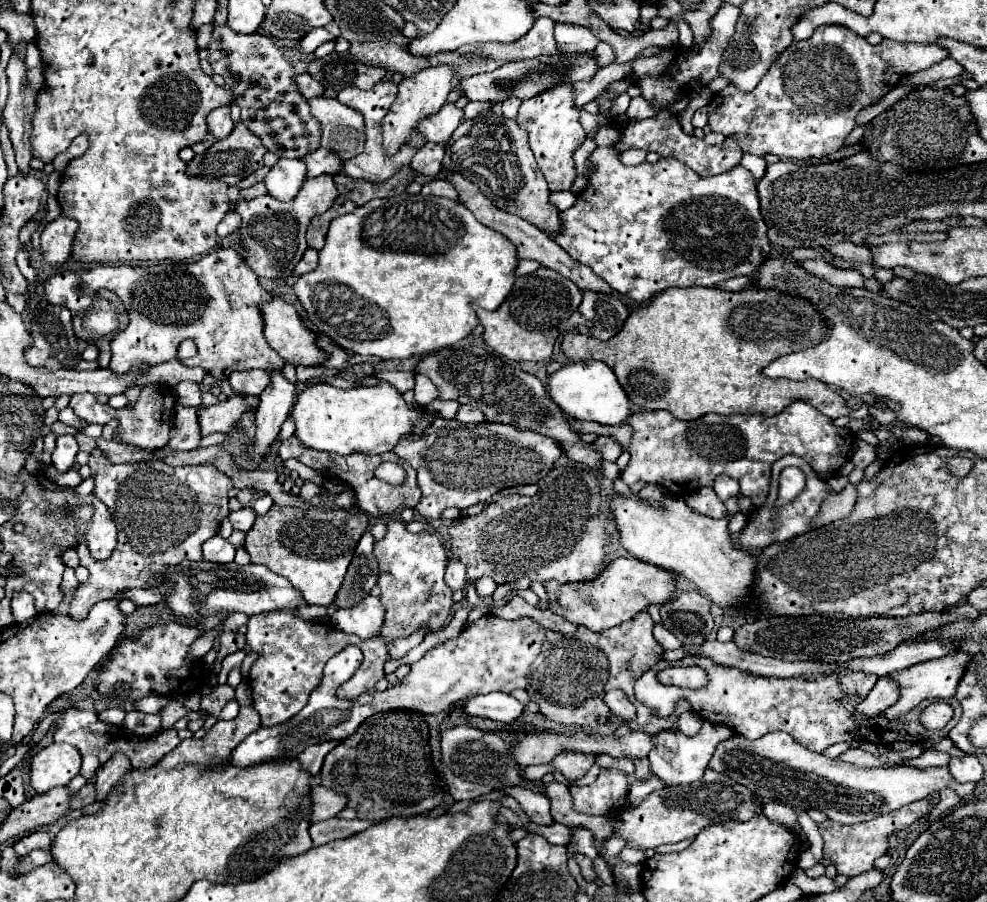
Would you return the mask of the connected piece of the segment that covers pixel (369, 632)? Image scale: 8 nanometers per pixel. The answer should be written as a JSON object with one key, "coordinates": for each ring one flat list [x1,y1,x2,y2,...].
{"coordinates":[[368,596,358,606,340,608,330,616,330,624,348,634,356,634,358,638,378,636,382,626,384,606,376,596]]}

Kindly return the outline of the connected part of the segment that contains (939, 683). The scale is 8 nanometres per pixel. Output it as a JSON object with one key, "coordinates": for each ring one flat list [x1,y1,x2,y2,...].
{"coordinates":[[954,652,954,654,948,654,946,658,940,658,940,660,930,660,930,662,920,662,916,666,910,666,906,670,900,670,900,672,894,672,894,674,888,674,890,680,894,680,898,684,898,690,900,690,900,698,896,704,888,706,882,714,888,722,894,722,898,718,902,718,904,714,908,714,910,710,914,710,920,702,924,700,930,700,930,698,938,698,938,700,946,700,950,696,954,696,956,692,956,686,964,674,964,666,966,666,966,654,962,652]]}

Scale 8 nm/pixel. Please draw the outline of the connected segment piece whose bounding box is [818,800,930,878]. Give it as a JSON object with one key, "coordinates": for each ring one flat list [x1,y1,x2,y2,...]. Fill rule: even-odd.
{"coordinates":[[918,800,918,802,912,802,896,812,890,812,890,814,882,814,870,822,862,822,862,824,852,824,852,826,846,826,846,824,838,824,834,820,826,820,822,822,818,828,820,828,820,834,824,838,824,856,828,856,832,860,832,864,836,866,838,874,844,874,848,878,852,876,858,876,866,870,872,868,874,860,880,858,882,854,886,854,888,850,888,836,898,832,898,830,904,830,908,828,910,824,918,822,920,818,924,818,930,810,930,804,928,800]]}

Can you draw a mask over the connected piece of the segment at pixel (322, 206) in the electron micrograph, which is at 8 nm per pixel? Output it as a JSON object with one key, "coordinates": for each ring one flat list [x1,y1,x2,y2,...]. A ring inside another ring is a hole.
{"coordinates":[[318,176,318,178,306,178,302,184,302,190,298,192,296,198,290,202,278,202,270,194,254,200,238,200,236,202,236,212,242,216,242,246,246,252,242,254,246,264,264,278,288,278,292,274,292,268,300,262,302,254,306,252,306,226,308,222,324,214,332,204,334,198,338,196,338,190,332,182,332,176],[310,188,320,188,318,192,312,192]]}

